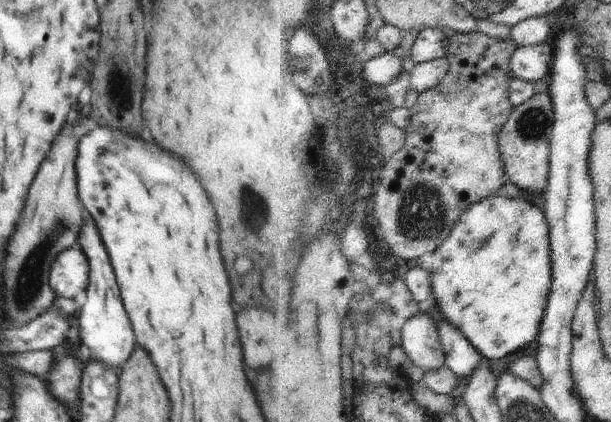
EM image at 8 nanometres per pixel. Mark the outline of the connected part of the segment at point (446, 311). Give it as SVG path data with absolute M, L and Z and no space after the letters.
M498 195L474 204L462 216L447 242L429 259L433 295L444 319L460 328L485 358L503 360L538 341L554 283L551 233L545 210L521 197L511 199Z

